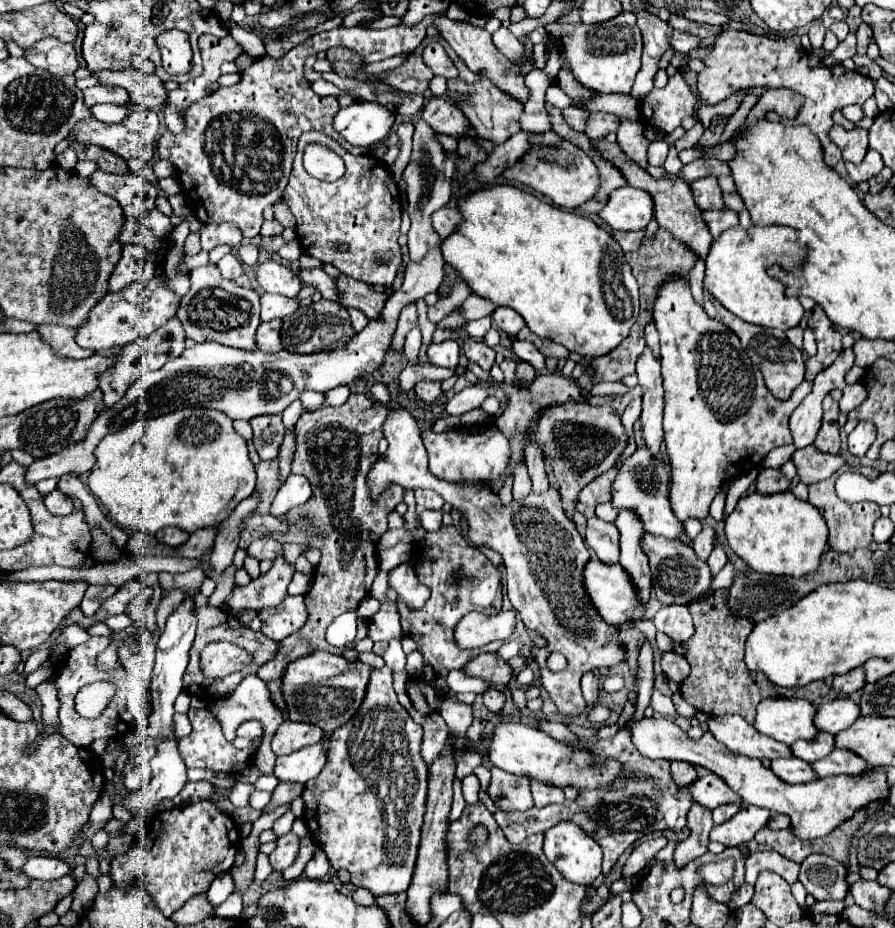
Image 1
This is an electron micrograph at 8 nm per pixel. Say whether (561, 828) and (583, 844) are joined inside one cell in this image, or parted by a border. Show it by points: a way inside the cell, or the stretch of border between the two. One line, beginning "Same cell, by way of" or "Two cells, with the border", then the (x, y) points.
Same cell, by way of (572, 836)

